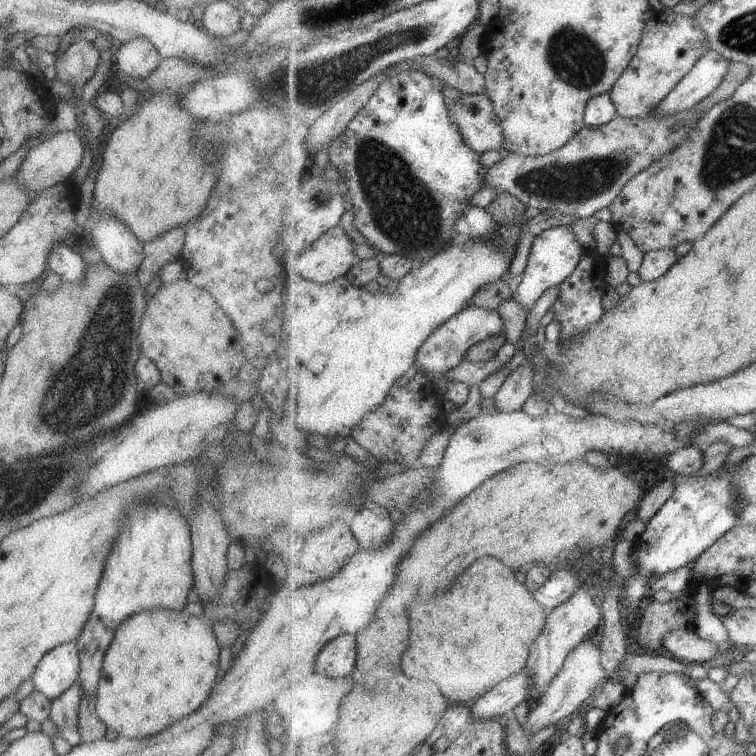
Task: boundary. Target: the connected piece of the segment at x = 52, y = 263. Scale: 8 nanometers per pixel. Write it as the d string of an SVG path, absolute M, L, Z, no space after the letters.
M64 243L54 247L47 260L49 271L62 277L66 283L80 282L87 273L87 263L75 247Z

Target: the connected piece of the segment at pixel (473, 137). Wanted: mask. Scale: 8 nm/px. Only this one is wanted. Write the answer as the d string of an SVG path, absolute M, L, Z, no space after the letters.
M486 92L482 94L462 94L461 99L452 104L452 116L460 125L466 142L480 154L488 150L502 150L505 147L505 130L500 115L496 112L492 97Z

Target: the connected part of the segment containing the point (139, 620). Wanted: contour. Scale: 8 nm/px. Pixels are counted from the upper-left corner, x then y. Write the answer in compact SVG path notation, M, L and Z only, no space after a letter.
M150 609L145 610L131 617L128 617L115 632L114 638L106 651L101 679L99 680L98 690L95 692L97 700L97 715L107 724L118 732L120 737L131 739L141 739L144 737L154 736L162 732L165 728L177 723L181 718L188 716L191 712L199 709L211 695L213 686L218 681L218 670L220 670L220 649L216 641L216 635L212 631L212 626L204 616L189 615L185 611L174 609Z

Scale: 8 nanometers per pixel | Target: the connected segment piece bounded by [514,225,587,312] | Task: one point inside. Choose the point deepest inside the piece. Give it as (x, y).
(556, 253)

